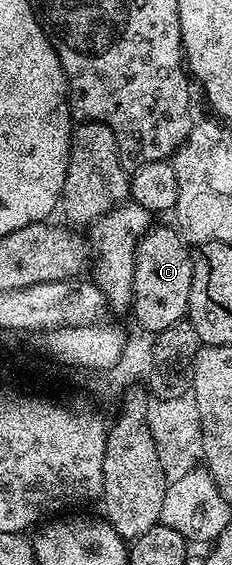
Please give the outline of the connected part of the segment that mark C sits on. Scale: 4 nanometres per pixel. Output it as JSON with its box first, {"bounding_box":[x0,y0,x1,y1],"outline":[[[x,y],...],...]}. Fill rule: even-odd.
{"bounding_box":[133,224,193,335],"outline":[[[170,224],[159,225],[147,230],[147,235],[139,240],[139,249],[135,252],[135,274],[133,275],[133,310],[139,325],[148,329],[151,335],[164,333],[167,329],[174,329],[187,315],[190,291],[193,287],[193,253],[186,241],[179,235],[178,228]]]}

